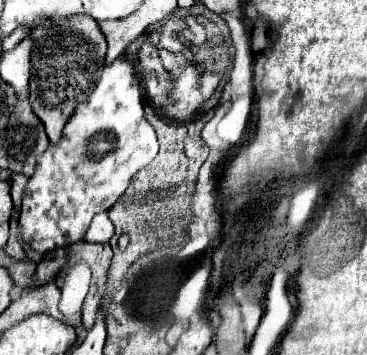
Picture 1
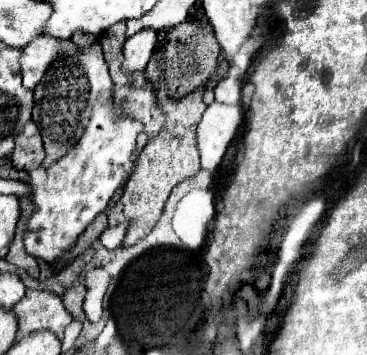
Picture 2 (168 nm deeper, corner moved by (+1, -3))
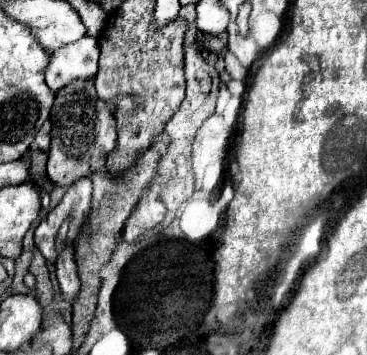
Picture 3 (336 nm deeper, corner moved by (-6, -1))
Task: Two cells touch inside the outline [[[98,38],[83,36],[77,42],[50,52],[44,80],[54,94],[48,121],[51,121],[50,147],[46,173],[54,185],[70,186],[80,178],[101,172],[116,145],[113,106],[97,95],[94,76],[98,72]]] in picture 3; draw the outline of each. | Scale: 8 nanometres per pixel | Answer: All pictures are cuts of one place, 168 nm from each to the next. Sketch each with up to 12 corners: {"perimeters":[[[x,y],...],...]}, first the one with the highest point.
{"perimeters":[[[98,38],[50,52],[44,80],[57,92],[94,78]],[[94,78],[54,94],[46,173],[66,187],[104,169],[113,106]]]}

